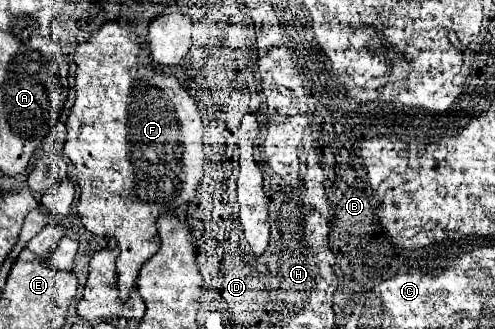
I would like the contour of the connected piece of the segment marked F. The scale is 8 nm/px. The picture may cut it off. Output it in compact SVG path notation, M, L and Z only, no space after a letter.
M105 23L95 35L75 49L77 101L67 119L64 144L64 151L75 167L79 185L77 211L83 227L91 233L113 233L111 239L117 241L117 279L119 297L123 301L127 301L135 289L141 265L159 251L159 235L155 229L157 217L167 211L187 209L189 201L197 199L197 187L207 165L205 149L201 149L203 119L197 103L183 89L177 77L153 71L139 61L143 43L145 41L129 27L121 27L121 23Z

